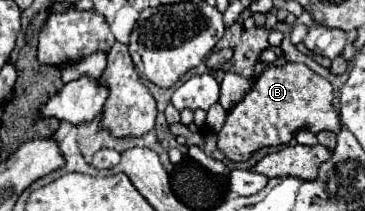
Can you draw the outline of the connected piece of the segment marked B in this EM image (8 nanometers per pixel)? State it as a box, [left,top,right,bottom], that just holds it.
[218,63,340,161]

